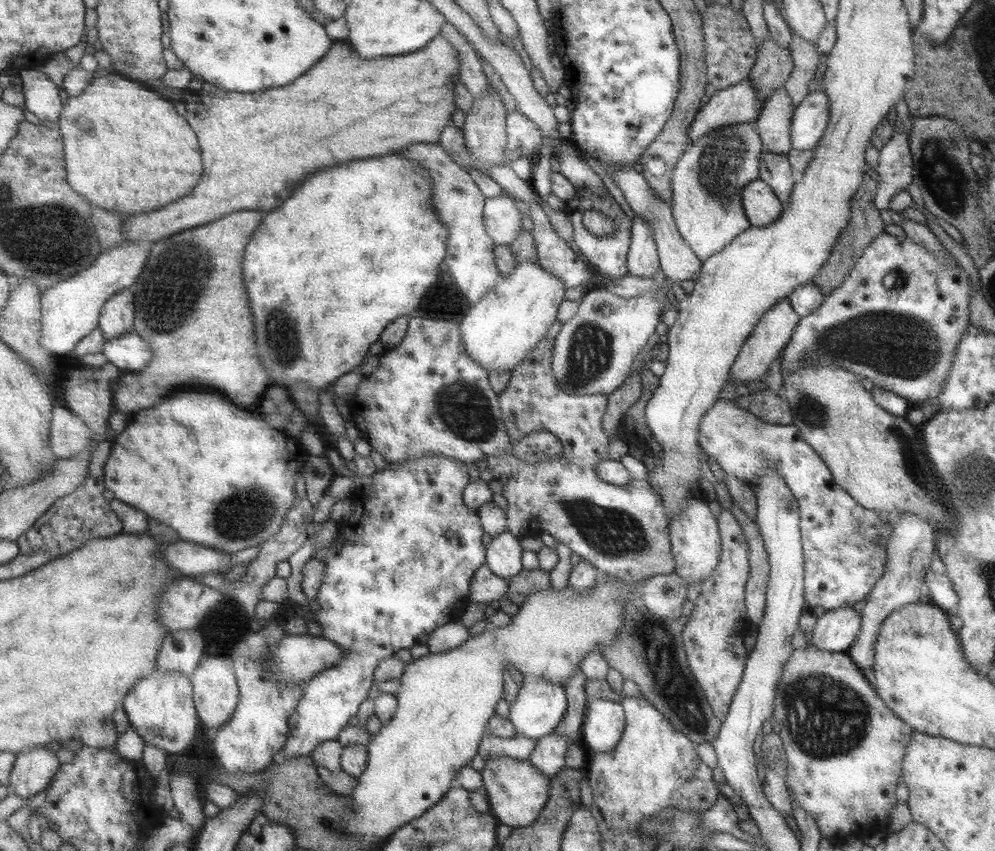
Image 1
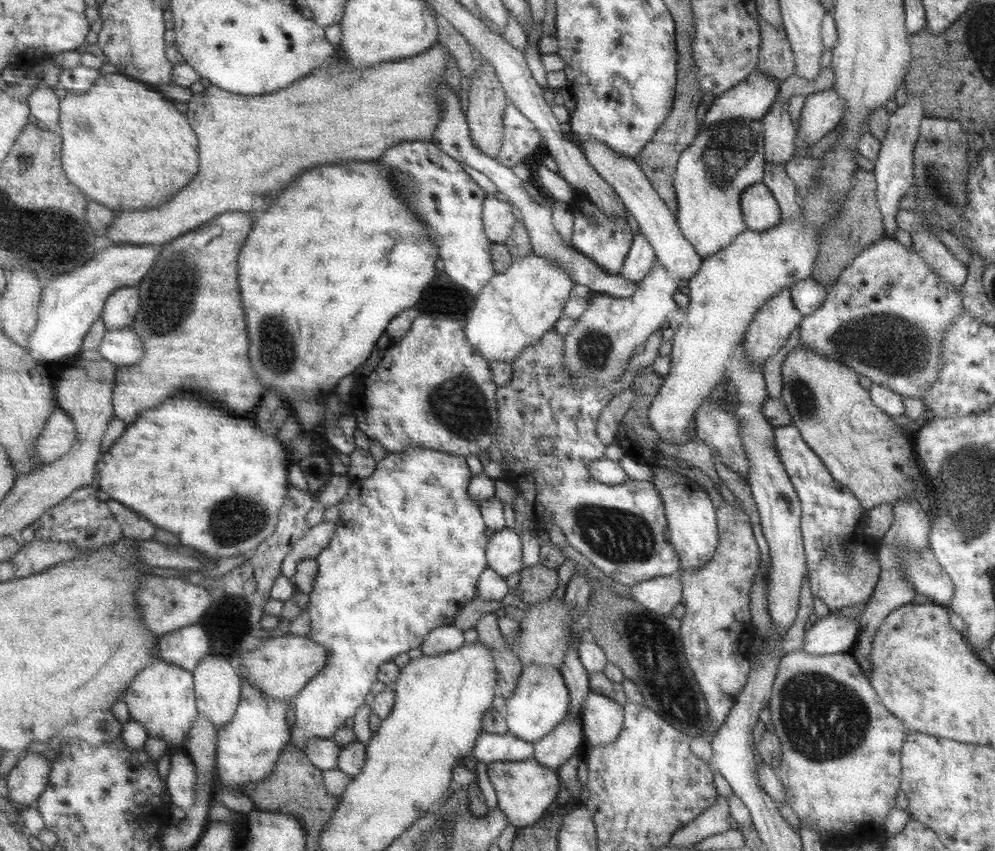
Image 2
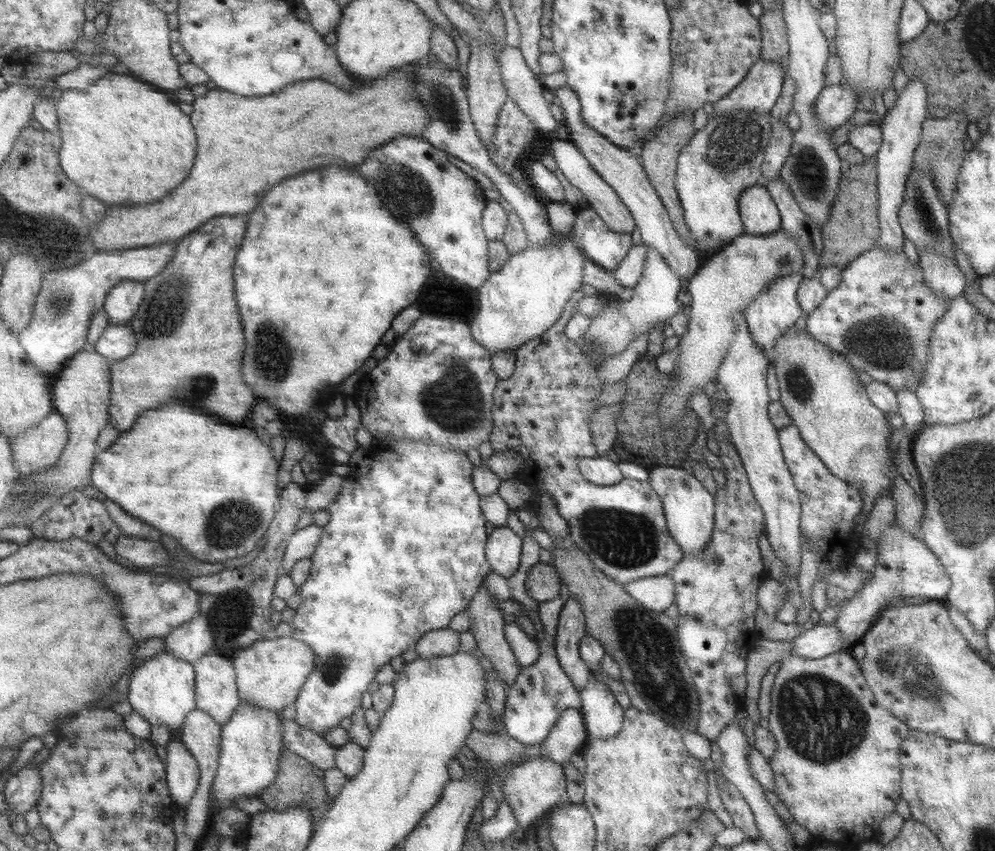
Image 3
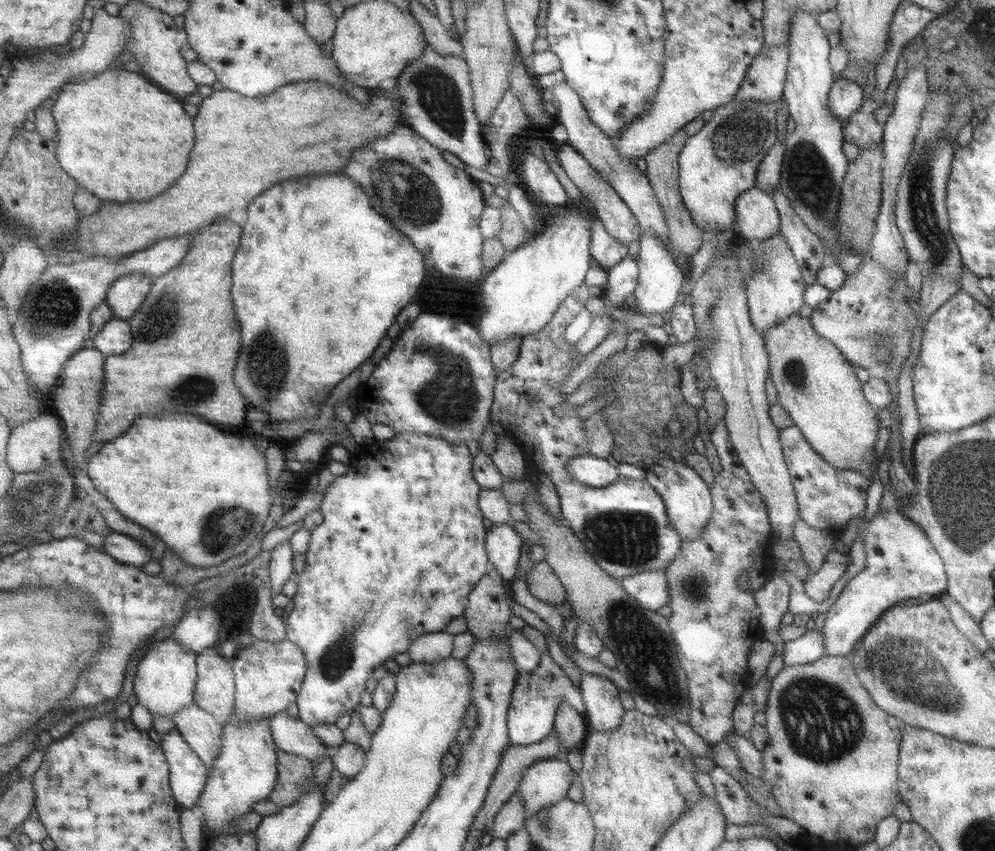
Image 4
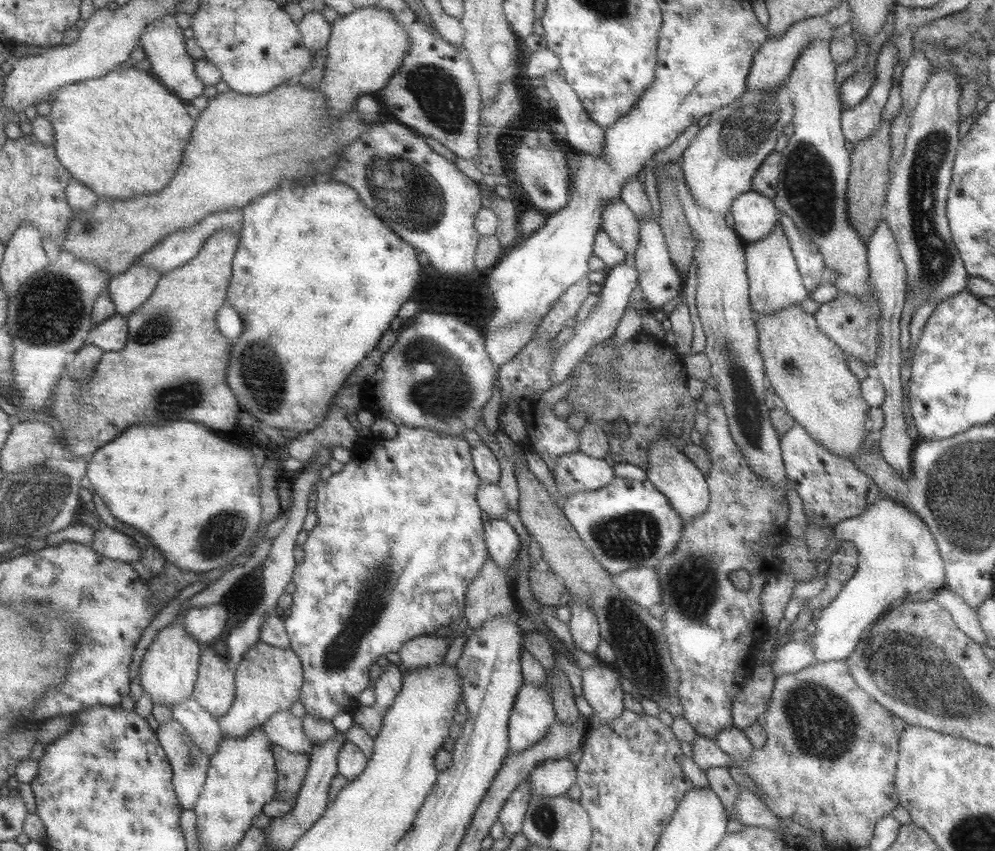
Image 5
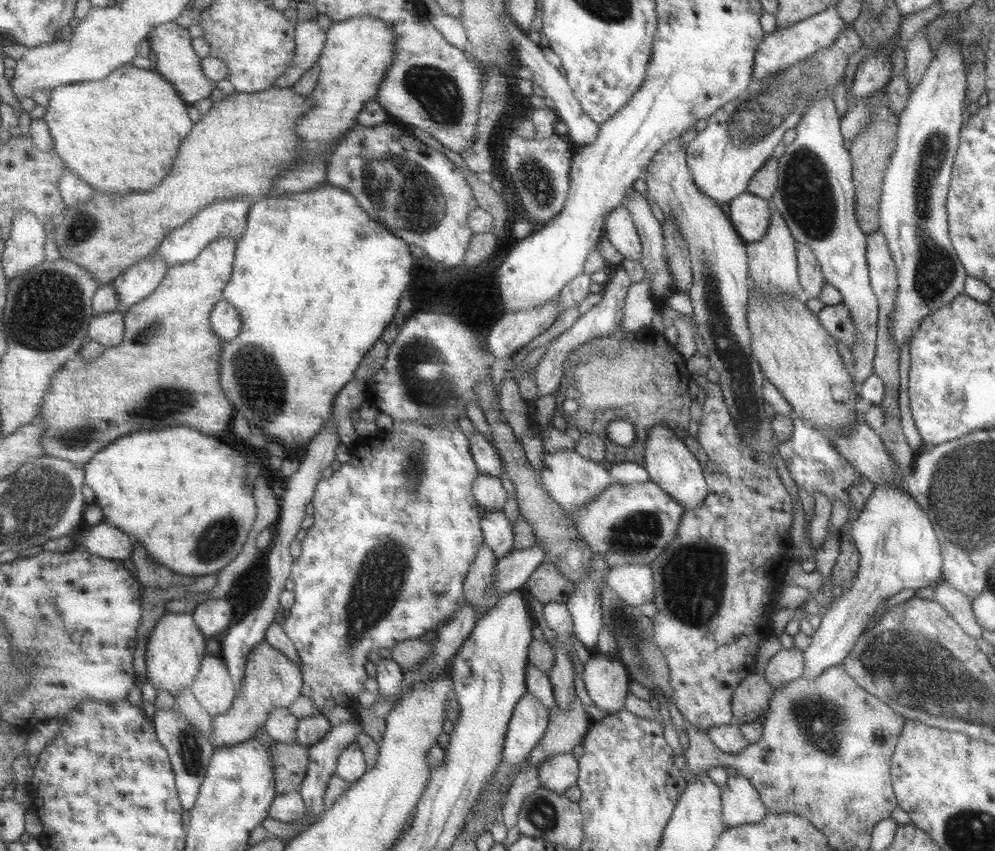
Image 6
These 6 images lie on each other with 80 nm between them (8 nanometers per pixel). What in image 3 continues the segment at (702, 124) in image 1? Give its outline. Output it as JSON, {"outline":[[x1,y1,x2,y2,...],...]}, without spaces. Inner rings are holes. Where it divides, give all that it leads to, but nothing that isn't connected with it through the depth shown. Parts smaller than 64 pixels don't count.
{"outline":[[759,58,750,68,744,81,740,82,726,98,713,104,714,112,711,116,740,111,770,116,782,92,786,73,778,63]]}

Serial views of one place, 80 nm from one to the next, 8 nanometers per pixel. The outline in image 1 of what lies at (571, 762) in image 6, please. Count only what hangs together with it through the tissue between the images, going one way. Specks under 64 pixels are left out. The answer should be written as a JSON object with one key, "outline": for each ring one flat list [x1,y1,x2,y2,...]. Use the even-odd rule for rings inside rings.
{"outline":[[510,757,485,758,485,767,481,770,483,786,489,800,491,816,500,824,508,827,526,827,536,822,540,811,549,800,549,784,551,777,538,770,529,759,518,760]]}

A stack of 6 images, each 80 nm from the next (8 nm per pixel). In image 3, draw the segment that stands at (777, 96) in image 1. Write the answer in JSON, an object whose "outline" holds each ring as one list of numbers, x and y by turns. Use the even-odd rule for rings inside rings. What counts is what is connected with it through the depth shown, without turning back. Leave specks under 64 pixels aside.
{"outline":[[769,116,772,125,772,138,770,144,765,148,765,157,762,163,762,176,760,185,767,183,767,180,775,179,781,174,786,159,790,156,792,147,792,135,794,130,790,129,787,121,780,121,774,116]]}

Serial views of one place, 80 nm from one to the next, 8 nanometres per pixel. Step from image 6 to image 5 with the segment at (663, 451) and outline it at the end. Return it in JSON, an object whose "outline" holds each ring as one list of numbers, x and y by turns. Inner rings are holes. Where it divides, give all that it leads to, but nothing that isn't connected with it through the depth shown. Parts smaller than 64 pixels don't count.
{"outline":[[665,438,651,445,647,479,656,487,656,490,668,497,668,502,678,513,683,525,692,522,707,511,711,501,707,478,684,452,678,450]]}

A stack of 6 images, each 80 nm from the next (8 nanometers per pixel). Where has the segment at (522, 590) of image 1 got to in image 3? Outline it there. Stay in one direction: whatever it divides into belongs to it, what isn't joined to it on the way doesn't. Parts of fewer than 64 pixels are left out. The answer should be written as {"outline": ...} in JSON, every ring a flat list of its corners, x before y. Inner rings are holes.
{"outline":[[538,562,528,570,526,591,540,603,560,596,561,585,559,574,552,564]]}

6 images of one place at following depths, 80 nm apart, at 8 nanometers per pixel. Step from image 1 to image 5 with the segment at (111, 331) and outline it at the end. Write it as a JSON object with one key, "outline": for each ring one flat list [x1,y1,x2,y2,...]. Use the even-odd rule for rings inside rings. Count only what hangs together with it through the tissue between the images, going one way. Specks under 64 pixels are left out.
{"outline":[[134,264,127,273,114,276,109,285,120,314,130,317,141,309,157,291,164,272]]}

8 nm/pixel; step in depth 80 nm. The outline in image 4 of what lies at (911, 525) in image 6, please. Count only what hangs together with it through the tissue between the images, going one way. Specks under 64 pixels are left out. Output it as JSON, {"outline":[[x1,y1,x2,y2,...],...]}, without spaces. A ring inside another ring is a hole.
{"outline":[[876,508,864,516,858,537,864,538,866,564,863,571,850,580,826,613,822,629,828,656,850,657,854,646,874,625,886,609,906,598,942,596,948,587,945,566,934,545,921,528,900,509,880,514]]}

